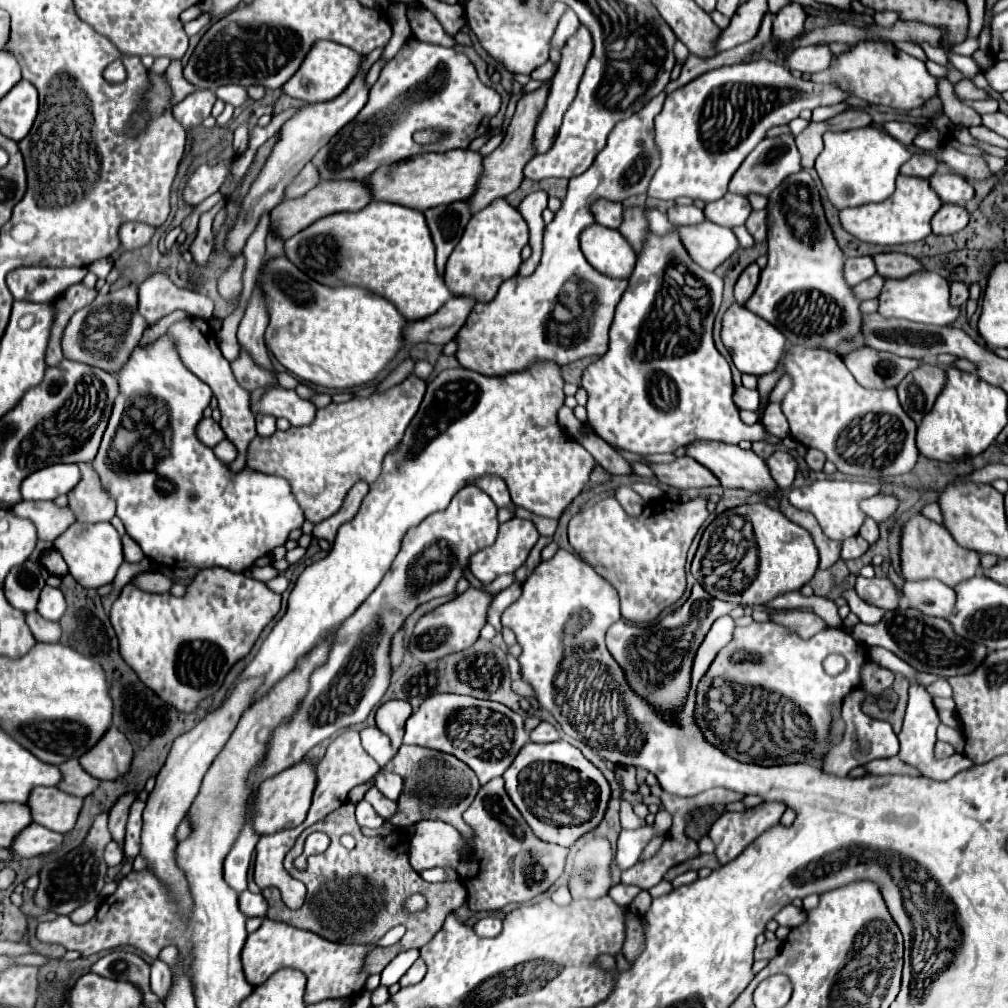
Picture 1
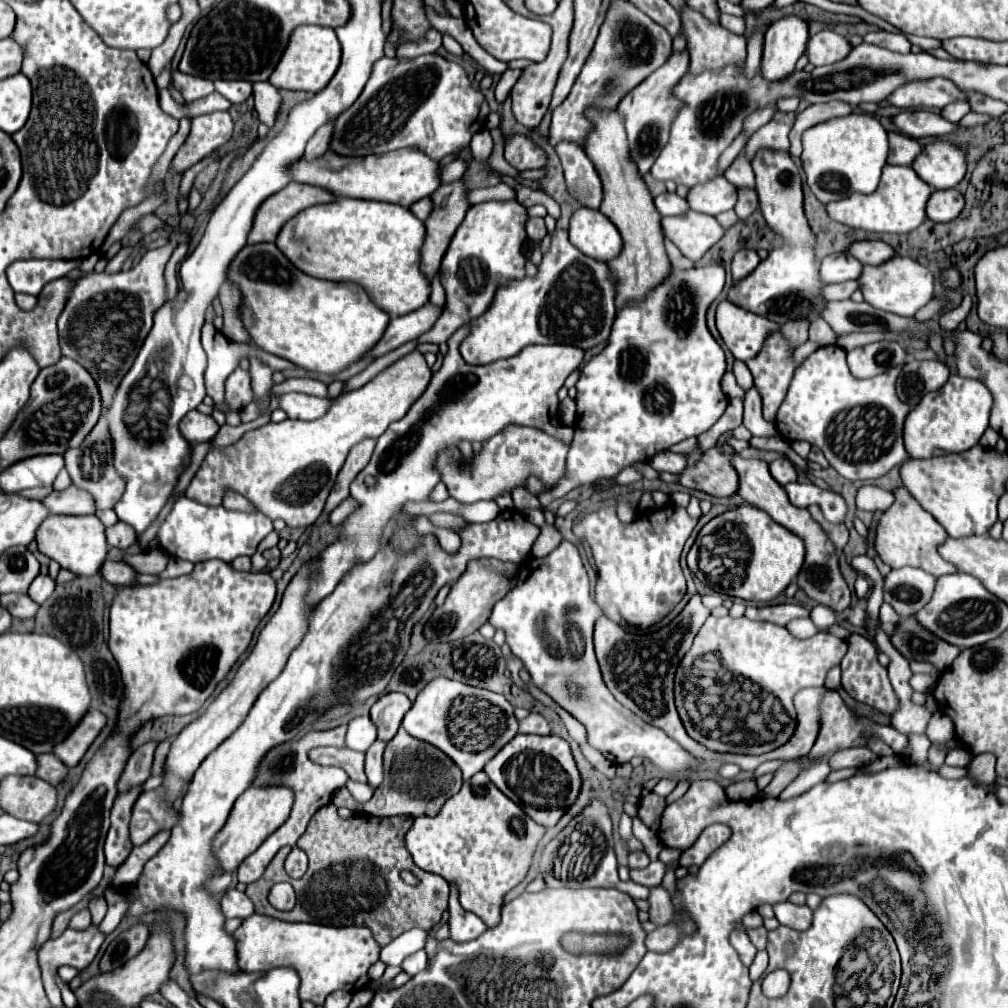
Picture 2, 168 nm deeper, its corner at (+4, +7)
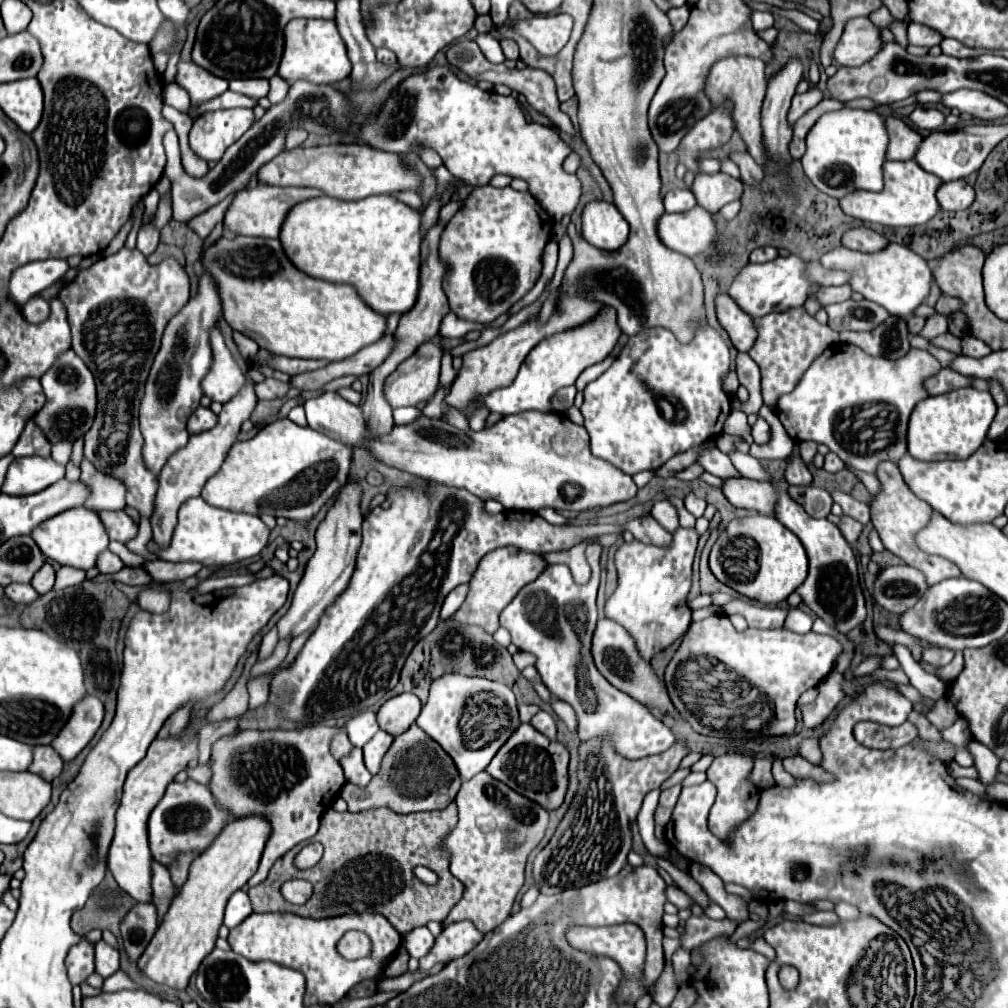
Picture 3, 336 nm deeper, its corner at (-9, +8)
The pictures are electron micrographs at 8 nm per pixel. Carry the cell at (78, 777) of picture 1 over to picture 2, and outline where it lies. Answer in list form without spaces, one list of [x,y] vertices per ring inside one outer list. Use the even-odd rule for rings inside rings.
[[[43,753],[43,757],[37,757],[35,775],[39,775],[49,785],[57,785],[57,783],[61,783],[65,779],[67,767],[53,753]]]

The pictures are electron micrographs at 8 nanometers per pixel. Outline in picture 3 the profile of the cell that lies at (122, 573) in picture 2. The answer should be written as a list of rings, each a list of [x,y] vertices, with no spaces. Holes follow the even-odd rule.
[[[108,550],[108,552],[104,552],[104,556],[100,556],[96,568],[100,570],[100,574],[116,574],[116,572],[120,572],[124,568],[124,562],[116,554],[112,554]]]

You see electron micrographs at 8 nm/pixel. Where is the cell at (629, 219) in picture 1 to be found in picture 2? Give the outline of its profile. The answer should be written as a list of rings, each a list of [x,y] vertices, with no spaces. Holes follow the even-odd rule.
[[[611,109],[611,113],[587,113],[587,117],[595,121],[595,133],[591,133],[583,149],[587,157],[591,157],[591,163],[595,165],[599,177],[603,177],[605,195],[603,195],[603,205],[599,209],[615,223],[615,227],[623,237],[621,255],[607,263],[611,273],[615,273],[615,307],[619,311],[623,305],[647,297],[647,293],[659,281],[663,281],[667,273],[671,273],[671,261],[667,257],[663,243],[661,215],[655,209],[653,197],[643,177],[639,177],[635,163],[631,161],[631,157],[627,157],[627,135],[623,125],[623,115],[617,109]]]

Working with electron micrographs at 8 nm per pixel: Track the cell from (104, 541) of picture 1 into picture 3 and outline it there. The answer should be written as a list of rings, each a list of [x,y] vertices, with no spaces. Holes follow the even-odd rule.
[[[82,506],[60,512],[60,516],[46,520],[40,528],[36,528],[36,532],[32,532],[32,538],[36,540],[44,556],[60,562],[62,566],[72,566],[72,568],[82,568],[82,570],[94,568],[98,556],[108,548],[108,542],[110,542],[100,516]]]

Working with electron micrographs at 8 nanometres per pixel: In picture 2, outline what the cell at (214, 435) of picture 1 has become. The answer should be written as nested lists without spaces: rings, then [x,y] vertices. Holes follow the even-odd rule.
[[[191,411],[179,423],[179,431],[183,433],[183,437],[189,443],[201,443],[201,441],[213,439],[217,435],[217,431],[219,431],[219,425],[215,423],[215,419],[211,415]]]

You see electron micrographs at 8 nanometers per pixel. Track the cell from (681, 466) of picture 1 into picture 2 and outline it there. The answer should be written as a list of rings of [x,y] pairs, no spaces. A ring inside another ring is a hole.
[[[723,443],[715,445],[703,453],[701,461],[695,467],[687,467],[679,475],[679,483],[709,493],[713,497],[731,497],[739,489],[739,477],[731,465],[733,447]]]

